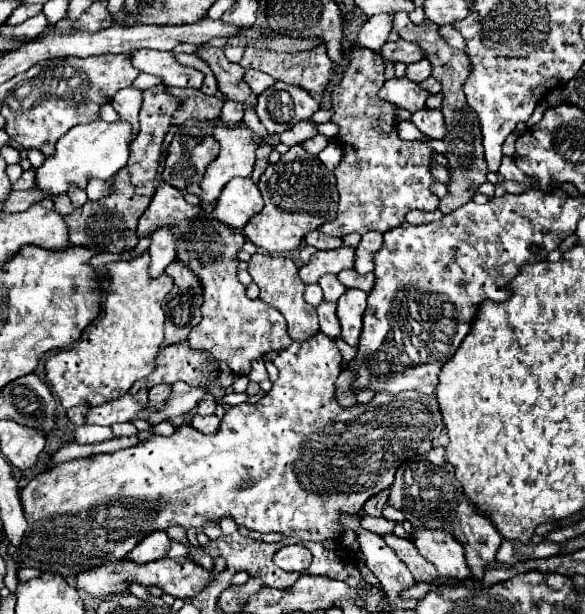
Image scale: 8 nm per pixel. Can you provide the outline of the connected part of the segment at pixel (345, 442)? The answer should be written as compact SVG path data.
M317 332L313 338L309 338L305 342L293 342L289 348L279 352L279 356L273 360L273 364L279 368L279 378L273 382L271 392L267 392L267 396L263 400L259 400L257 404L239 404L239 406L233 406L231 410L227 410L223 420L221 420L219 432L215 432L215 434L203 434L203 432L195 430L193 426L183 424L173 436L151 436L147 442L139 442L133 448L125 448L125 450L119 450L113 454L95 454L91 458L79 458L79 460L63 462L63 464L57 464L45 472L41 472L39 476L35 476L19 492L21 504L25 510L25 518L29 524L27 538L23 538L23 546L17 550L21 564L37 568L41 572L57 572L61 576L75 576L83 570L89 570L93 566L103 564L105 560L123 558L125 554L129 554L135 548L135 542L139 542L141 538L145 538L147 534L151 534L155 530L167 530L171 526L201 528L205 522L209 522L209 520L219 522L221 518L233 518L237 522L237 526L245 526L245 528L255 530L255 532L277 532L283 536L299 538L301 542L307 542L307 540L321 542L321 540L329 540L329 538L335 540L343 532L343 528L337 520L337 514L339 512L357 514L367 498L371 498L373 494L377 494L383 488L393 484L395 470L403 462L431 450L431 440L437 438L443 430L443 420L441 420L435 396L433 394L423 396L415 390L401 392L397 396L387 394L387 392L377 392L375 398L371 402L367 402L365 406L353 406L349 410L341 408L333 398L335 396L333 388L335 388L335 380L341 372L343 356L341 356L335 340L327 338L323 332Z

